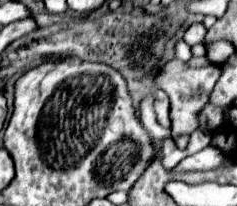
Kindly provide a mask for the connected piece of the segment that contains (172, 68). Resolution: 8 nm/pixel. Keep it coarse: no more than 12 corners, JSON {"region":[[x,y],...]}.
{"region":[[175,59],[155,75],[173,139],[199,129],[221,67]]}

